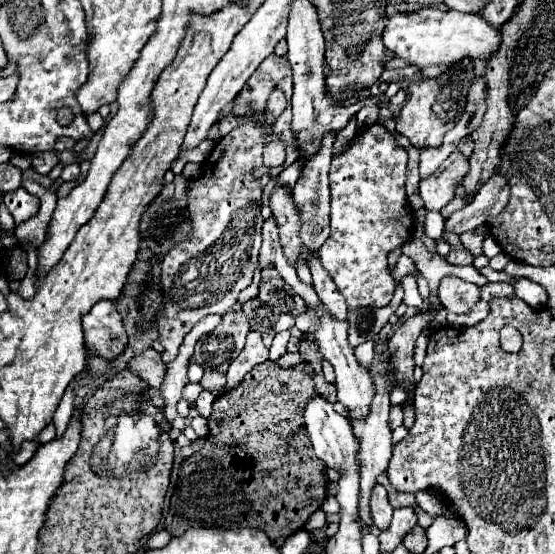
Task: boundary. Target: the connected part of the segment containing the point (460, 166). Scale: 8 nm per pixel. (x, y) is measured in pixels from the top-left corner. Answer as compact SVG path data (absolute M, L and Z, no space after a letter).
M454 150L448 160L436 170L436 174L424 178L420 182L420 196L424 200L426 210L442 210L452 200L452 186L462 182L468 172L468 158L464 158L458 150Z

